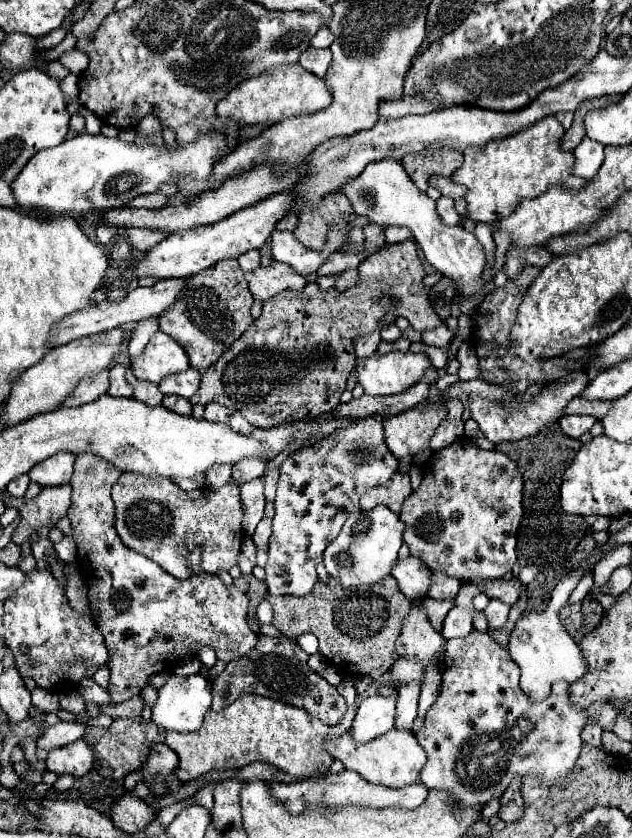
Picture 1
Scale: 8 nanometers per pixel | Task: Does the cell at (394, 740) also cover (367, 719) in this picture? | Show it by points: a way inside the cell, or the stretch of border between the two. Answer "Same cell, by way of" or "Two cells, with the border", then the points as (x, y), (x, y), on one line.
Two cells, with the border (351, 729), (353, 739), (359, 743), (366, 744), (366, 742), (372, 741), (374, 738), (380, 737), (391, 731), (391, 729), (396, 728)

